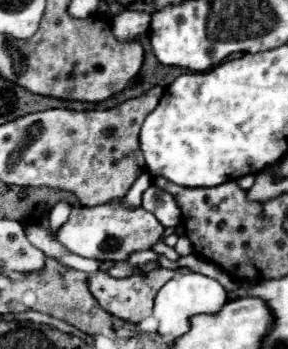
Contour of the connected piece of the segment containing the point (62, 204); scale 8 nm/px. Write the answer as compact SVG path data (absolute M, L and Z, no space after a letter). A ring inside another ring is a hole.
M58 201L52 207L52 211L50 211L50 227L52 227L52 233L56 233L58 231L58 225L62 225L68 219L70 211L72 211L72 207L66 201Z

